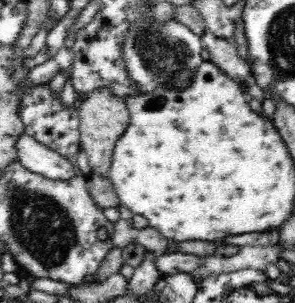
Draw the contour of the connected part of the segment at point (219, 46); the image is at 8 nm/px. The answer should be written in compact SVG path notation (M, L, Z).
M206 28L204 34L201 35L201 41L204 49L210 53L211 61L216 63L217 67L222 69L238 85L245 85L254 79L249 65L238 55L233 42L215 37Z

